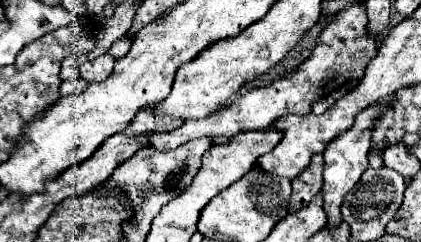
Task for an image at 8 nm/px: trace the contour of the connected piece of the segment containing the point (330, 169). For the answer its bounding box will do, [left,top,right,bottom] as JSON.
[322,94,396,224]

